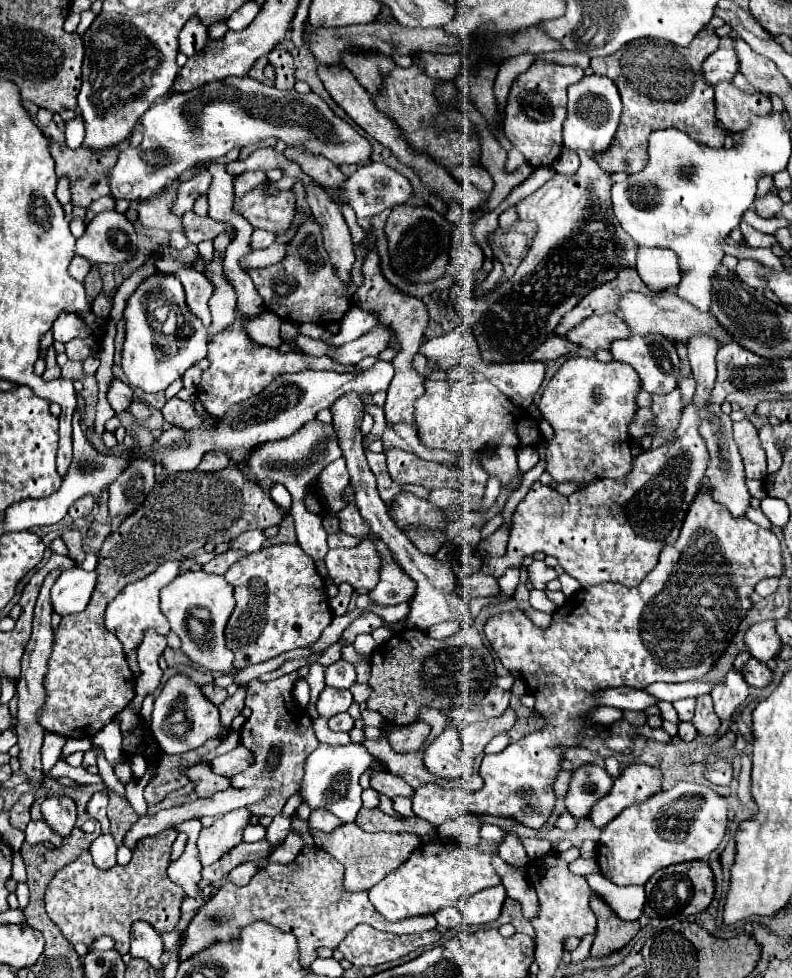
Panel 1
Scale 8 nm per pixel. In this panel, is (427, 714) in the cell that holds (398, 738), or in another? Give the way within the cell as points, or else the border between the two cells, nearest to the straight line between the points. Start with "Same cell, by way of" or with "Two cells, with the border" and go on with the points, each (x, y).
Two cells, with the border (419, 720), (425, 721), (426, 723), (429, 723), (431, 725), (430, 734), (428, 735), (428, 738), (424, 741), (422, 749)

